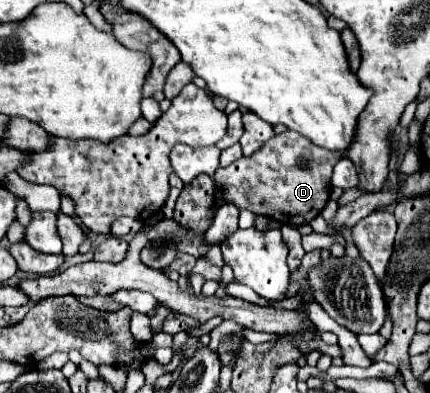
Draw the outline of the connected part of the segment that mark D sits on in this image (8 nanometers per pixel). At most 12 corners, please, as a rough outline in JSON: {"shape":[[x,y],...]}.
{"shape":[[297,131],[217,169],[229,203],[313,221],[341,151]]}

